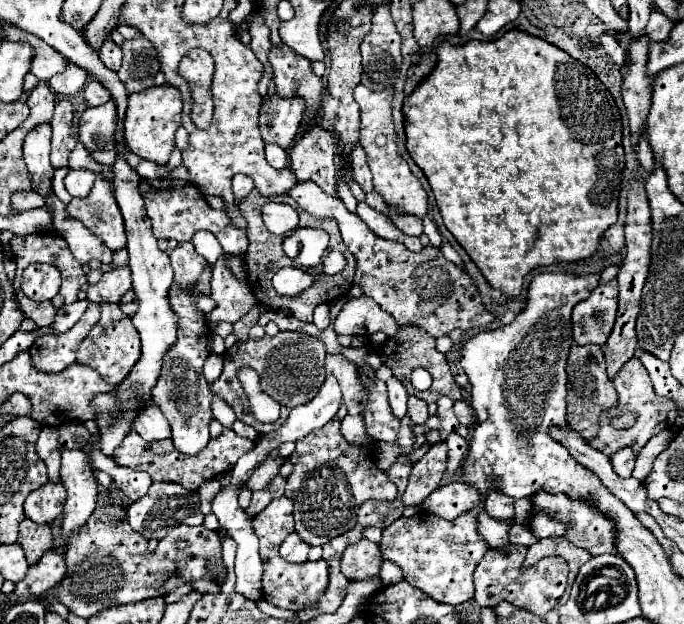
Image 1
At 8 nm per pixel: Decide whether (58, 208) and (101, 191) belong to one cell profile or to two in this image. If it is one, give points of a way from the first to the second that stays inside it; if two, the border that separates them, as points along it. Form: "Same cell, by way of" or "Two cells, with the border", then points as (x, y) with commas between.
Two cells, with the border (67, 206), (66, 210), (69, 217), (82, 222), (93, 235), (101, 238), (101, 241), (113, 253)

